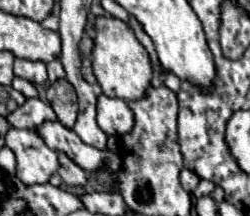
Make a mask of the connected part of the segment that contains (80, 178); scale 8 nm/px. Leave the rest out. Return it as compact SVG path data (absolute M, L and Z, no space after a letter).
M59 153L59 163L61 163L59 175L61 175L65 185L69 185L69 187L81 187L81 185L87 183L87 173L81 167L77 167L65 153Z

